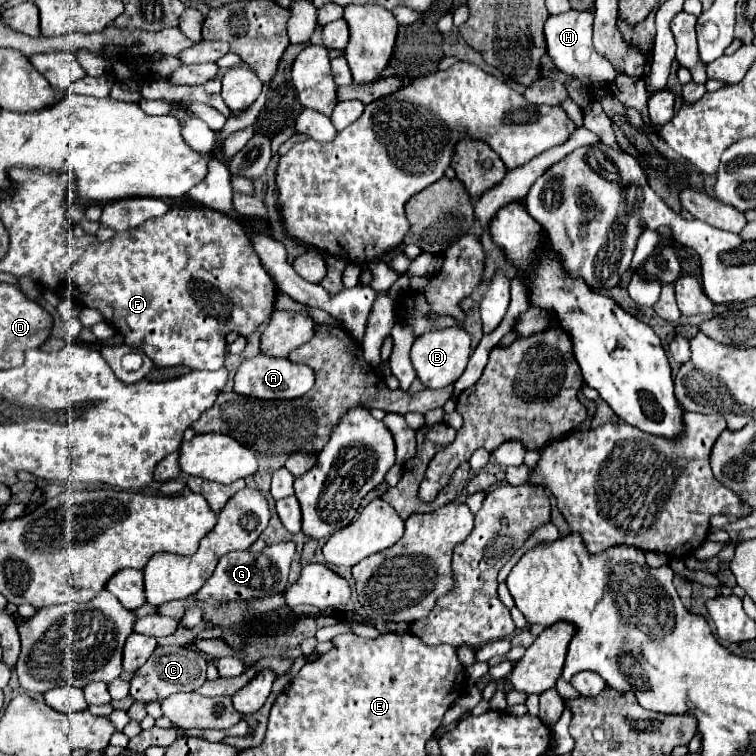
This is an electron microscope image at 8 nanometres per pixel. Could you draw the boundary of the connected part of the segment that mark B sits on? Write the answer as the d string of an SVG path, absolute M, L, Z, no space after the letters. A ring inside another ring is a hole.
M452 326L452 328L444 328L444 330L434 330L428 332L424 336L420 336L414 344L412 344L412 352L410 352L410 360L412 366L416 370L416 376L420 378L420 382L426 388L446 388L450 384L454 384L462 372L468 366L472 348L470 348L470 336L466 334L464 328L460 326Z

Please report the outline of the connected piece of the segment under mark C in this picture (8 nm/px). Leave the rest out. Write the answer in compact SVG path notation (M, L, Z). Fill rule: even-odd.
M158 646L152 658L134 674L130 682L130 696L140 702L160 702L176 692L194 692L206 682L206 660L196 648L184 646Z

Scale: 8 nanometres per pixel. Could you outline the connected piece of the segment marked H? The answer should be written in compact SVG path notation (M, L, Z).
M568 10L558 16L550 16L544 24L544 38L546 38L546 54L550 56L556 70L566 76L574 76L576 80L584 82L592 88L606 88L614 82L618 74L614 74L614 66L602 58L592 46L592 22L594 14L590 10Z

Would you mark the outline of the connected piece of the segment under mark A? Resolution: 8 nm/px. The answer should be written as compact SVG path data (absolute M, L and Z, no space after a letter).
M256 356L252 360L244 360L234 376L234 392L244 396L254 396L262 400L290 400L300 398L314 386L314 372L304 364L294 364L288 358L274 356Z

